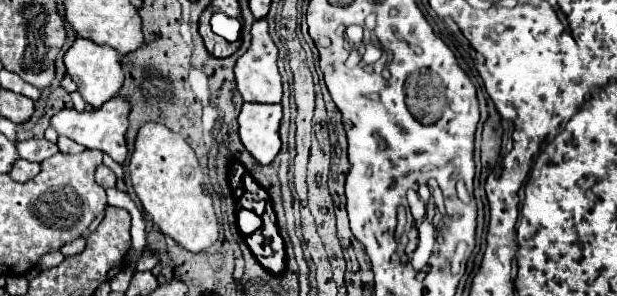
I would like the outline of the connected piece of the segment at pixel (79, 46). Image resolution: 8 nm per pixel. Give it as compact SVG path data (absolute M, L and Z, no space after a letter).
M76 38L74 44L68 48L68 52L64 54L64 66L66 66L66 74L78 84L80 96L92 108L100 108L104 102L114 98L124 84L124 72L120 68L120 54L114 48L100 46L92 40Z

